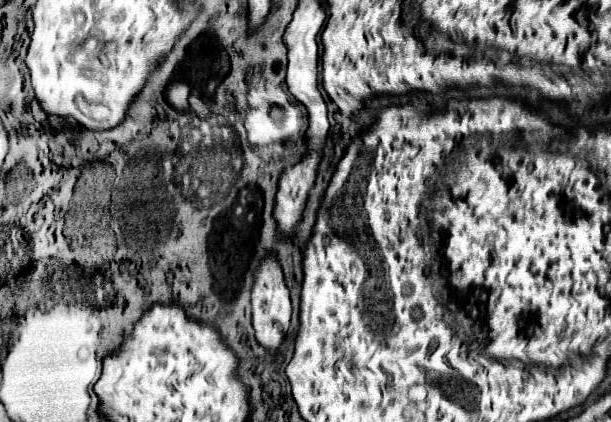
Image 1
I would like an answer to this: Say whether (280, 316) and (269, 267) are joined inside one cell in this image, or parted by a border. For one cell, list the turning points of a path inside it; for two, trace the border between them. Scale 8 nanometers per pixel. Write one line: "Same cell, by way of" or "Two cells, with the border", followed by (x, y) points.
Same cell, by way of (284, 311)

